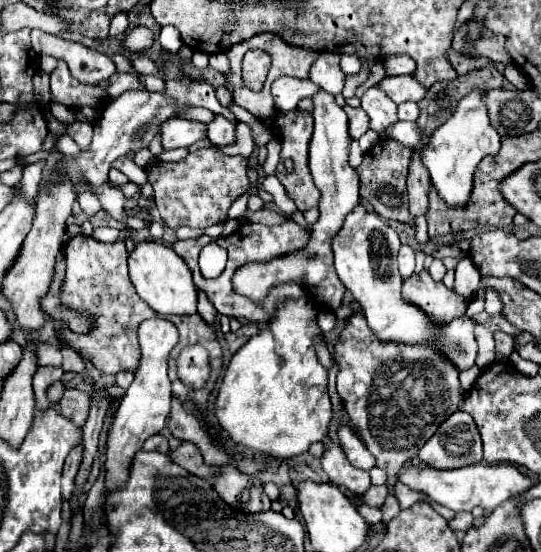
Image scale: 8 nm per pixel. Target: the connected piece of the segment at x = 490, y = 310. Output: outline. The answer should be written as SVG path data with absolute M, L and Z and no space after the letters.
M493 290L485 292L485 312L491 316L501 314L501 300L497 298L497 294Z

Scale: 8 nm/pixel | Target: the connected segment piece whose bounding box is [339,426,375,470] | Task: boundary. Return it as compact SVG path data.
M341 428L339 430L339 438L343 442L343 450L349 458L349 462L361 470L371 470L375 466L375 458L373 454L369 454L369 450L365 448L365 444L355 436L355 432L351 428Z

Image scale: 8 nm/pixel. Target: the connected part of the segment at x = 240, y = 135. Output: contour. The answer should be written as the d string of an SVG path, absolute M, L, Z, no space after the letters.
M241 122L235 124L235 142L229 144L229 146L217 146L217 150L221 150L223 154L229 154L229 156L239 154L239 156L245 156L245 158L251 156L253 148L255 148L255 144L253 144L251 128L241 124Z

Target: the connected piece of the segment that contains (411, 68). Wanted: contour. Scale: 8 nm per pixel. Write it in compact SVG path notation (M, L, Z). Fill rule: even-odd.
M407 54L389 56L385 58L385 72L387 76L399 76L399 74L413 74L415 72L415 60Z

